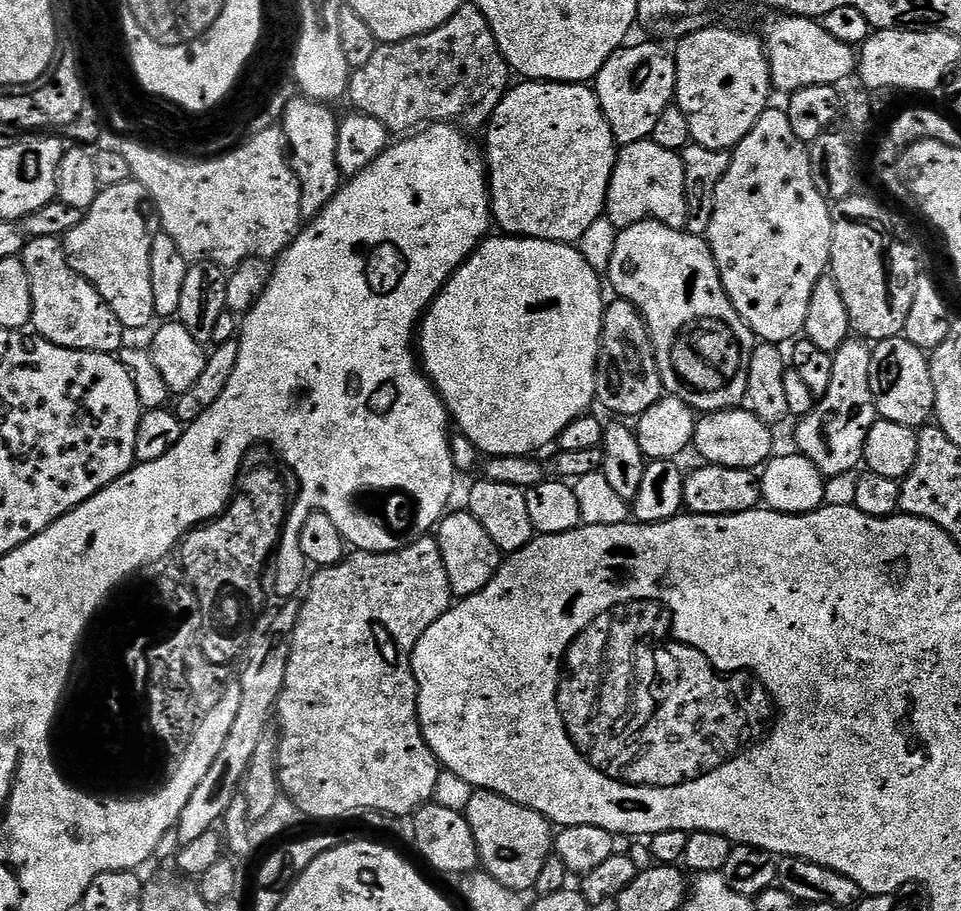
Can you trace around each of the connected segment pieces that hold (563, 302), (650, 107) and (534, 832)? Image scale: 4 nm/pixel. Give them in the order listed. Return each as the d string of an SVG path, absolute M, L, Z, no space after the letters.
M507 234L493 235L491 238L485 239L484 243L472 253L462 267L446 282L446 286L442 291L432 299L432 305L424 314L423 320L418 325L418 360L422 365L422 371L432 385L436 388L436 393L442 398L442 402L448 408L448 414L453 425L456 424L458 432L470 440L480 454L491 458L494 456L522 456L525 458L536 454L539 448L544 448L547 444L555 445L560 439L562 430L566 430L566 426L570 426L570 422L574 422L574 418L585 415L589 411L588 408L594 404L596 400L596 366L600 362L600 335L602 334L602 322L604 321L604 310L606 307L606 299L604 300L604 292L600 289L600 280L602 284L601 273L595 272L590 266L590 262L586 262L586 258L582 258L579 247L570 244L559 244L558 242L550 242L549 240L535 240L529 236L509 236Z
M632 44L618 49L602 66L594 81L596 97L602 106L602 114L606 114L606 122L610 122L610 130L614 134L617 145L642 142L651 137L662 110L673 107L676 95L676 58L660 44Z
M483 790L473 791L470 806L463 813L470 822L470 830L474 830L483 871L511 892L531 893L542 865L554 852L554 828L548 819L510 798Z

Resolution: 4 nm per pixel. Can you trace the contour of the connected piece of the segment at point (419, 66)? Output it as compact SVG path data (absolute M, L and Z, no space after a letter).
M465 2L442 26L414 38L393 44L377 43L374 55L366 66L355 69L348 82L347 99L357 113L374 118L392 134L412 134L429 124L455 124L461 129L483 129L491 120L498 102L502 102L510 87L510 69L486 14L474 2Z

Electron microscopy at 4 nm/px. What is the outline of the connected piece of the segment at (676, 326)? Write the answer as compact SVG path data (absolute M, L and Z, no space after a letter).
M657 220L621 228L616 234L606 280L612 283L615 295L635 306L646 322L664 390L671 399L686 402L700 414L726 412L745 403L750 358L758 341L738 310L734 310L705 237L691 236L687 230L671 228Z

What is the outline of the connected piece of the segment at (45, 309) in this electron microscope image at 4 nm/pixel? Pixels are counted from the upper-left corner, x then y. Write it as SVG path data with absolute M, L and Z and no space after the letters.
M31 238L25 243L22 253L24 269L30 278L32 299L32 323L35 335L70 350L83 352L119 353L125 347L126 329L114 310L106 306L102 294L86 282L70 266L60 240L54 238Z

